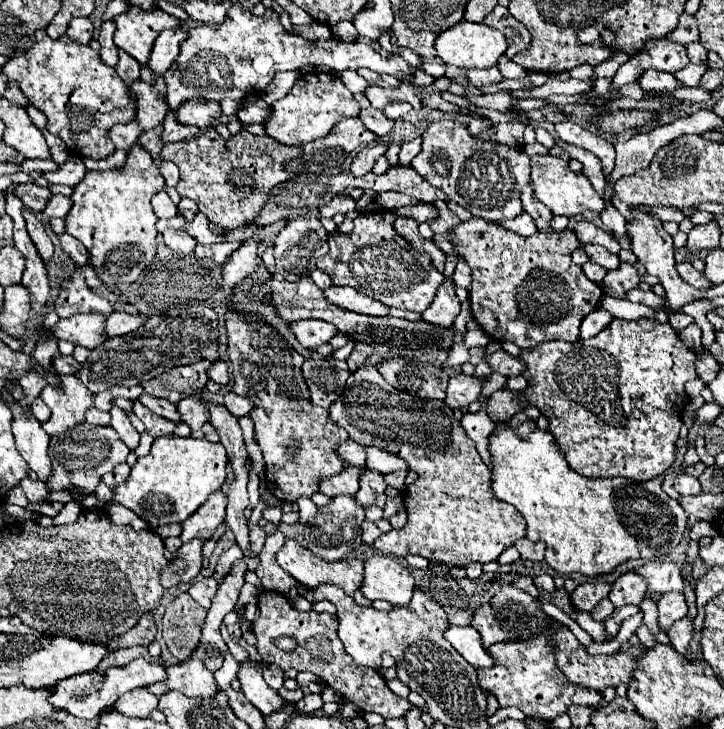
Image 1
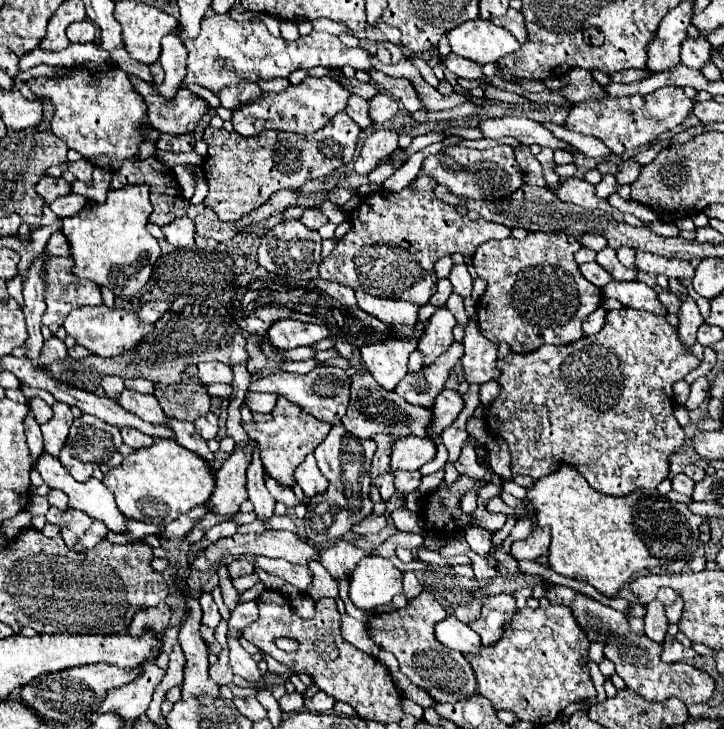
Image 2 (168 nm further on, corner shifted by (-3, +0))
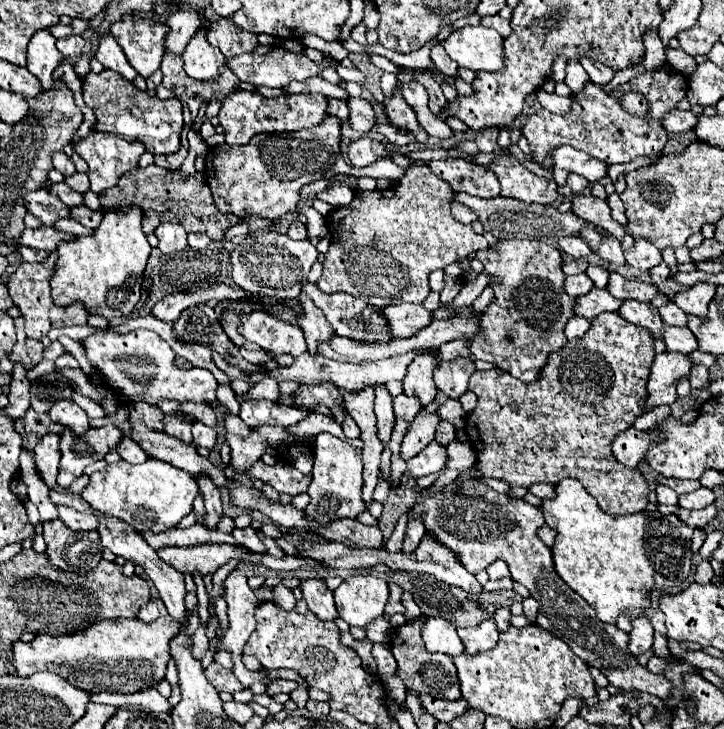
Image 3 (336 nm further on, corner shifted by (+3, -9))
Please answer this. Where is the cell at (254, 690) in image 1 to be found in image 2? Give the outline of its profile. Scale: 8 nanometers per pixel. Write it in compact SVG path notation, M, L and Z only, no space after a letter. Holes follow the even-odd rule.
M234 631L228 635L228 649L230 649L230 663L232 663L232 669L234 669L234 675L238 677L244 677L248 681L258 681L262 675L260 675L260 669L258 669L258 663L250 657L250 653L240 645L240 631Z

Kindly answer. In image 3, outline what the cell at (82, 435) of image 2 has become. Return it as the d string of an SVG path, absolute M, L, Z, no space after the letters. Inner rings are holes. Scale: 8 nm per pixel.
M114 424L100 428L90 428L86 436L74 436L74 432L64 430L60 434L60 474L58 484L70 488L70 484L82 476L84 468L92 462L102 460L108 452L116 450L116 444L122 440L120 430Z

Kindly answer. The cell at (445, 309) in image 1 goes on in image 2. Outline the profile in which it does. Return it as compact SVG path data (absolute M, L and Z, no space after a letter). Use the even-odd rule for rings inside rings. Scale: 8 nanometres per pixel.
M446 307L438 309L430 317L428 331L424 333L424 339L420 339L420 343L418 343L418 351L424 357L424 365L432 365L436 361L436 357L442 355L442 351L450 347L450 343L454 341L454 337L452 337L454 325L456 325L456 319Z

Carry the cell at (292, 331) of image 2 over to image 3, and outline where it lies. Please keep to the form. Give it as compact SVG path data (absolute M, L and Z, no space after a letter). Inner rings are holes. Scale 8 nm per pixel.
M252 312L240 316L242 326L240 334L258 344L264 352L270 354L292 354L302 356L306 352L306 338L300 326L276 320L264 312Z

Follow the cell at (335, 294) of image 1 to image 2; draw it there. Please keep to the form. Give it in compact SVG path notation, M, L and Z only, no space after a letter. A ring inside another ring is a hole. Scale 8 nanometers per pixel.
M356 291L358 307L380 319L386 325L416 325L418 321L418 305L402 299L384 299L374 297L364 291Z

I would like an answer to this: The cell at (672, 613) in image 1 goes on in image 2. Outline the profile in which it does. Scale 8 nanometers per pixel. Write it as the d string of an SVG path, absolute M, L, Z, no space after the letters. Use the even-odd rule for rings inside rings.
M654 599L646 605L646 615L644 615L644 635L650 641L662 643L666 635L668 623L664 623L664 607L660 607L660 601Z

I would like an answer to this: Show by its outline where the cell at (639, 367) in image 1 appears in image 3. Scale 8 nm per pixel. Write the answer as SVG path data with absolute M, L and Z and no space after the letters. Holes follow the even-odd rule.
M604 312L592 320L590 330L582 338L570 340L568 346L548 356L548 364L544 364L534 384L524 384L500 368L476 370L468 388L478 396L478 406L466 418L466 434L478 452L482 474L524 488L540 482L558 484L564 478L572 478L578 480L610 516L644 510L650 494L648 482L638 468L626 468L616 462L612 442L646 412L646 384L656 356L654 342L654 336L650 336L646 328L630 324L620 314Z

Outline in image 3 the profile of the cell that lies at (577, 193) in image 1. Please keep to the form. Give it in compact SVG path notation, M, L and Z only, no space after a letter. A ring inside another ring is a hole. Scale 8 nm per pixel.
M574 194L572 196L572 212L596 226L606 228L614 238L620 240L622 248L628 250L632 246L632 236L624 230L622 224L618 224L616 220L612 220L610 216L610 208L604 200L592 196L592 194Z

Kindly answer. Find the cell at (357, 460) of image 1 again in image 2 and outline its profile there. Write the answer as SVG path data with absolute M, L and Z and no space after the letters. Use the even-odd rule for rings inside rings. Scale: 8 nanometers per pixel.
M342 425L330 429L328 437L320 447L316 447L314 457L322 475L328 479L328 489L320 495L314 495L308 503L306 511L306 539L314 545L342 539L356 521L368 517L372 513L374 503L370 501L370 469L372 457L376 451L376 443L372 439L360 439L350 435Z

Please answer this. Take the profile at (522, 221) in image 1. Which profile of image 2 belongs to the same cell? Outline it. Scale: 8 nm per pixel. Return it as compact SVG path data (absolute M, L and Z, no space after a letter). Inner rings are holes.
M418 173L416 175L416 179L406 187L406 189L402 189L399 193L388 192L388 195L378 191L373 192L370 196L364 198L369 198L369 201L362 201L352 213L350 213L350 231L336 243L336 247L334 247L334 251L330 253L330 257L326 257L326 259L322 259L322 263L320 263L320 277L322 279L328 279L328 281L336 281L336 283L342 283L342 285L348 285L348 287L352 287L354 291L356 289L362 289L362 291L368 291L370 295L376 295L376 297L388 297L388 299L404 299L404 301L410 301L410 303L416 303L416 305L426 305L428 303L428 299L432 297L432 293L436 293L436 275L434 275L434 263L440 259L440 257L444 257L444 255L454 255L454 253L460 253L460 255L464 255L464 257L470 257L470 255L474 255L474 251L476 251L476 247L480 245L480 243L486 243L486 241L490 241L490 239L506 239L506 237L510 237L510 229L508 227L500 227L498 223L492 223L492 221L484 221L484 219L478 219L478 221L472 221L468 215L460 215L458 211L456 211L456 207L450 207L450 205L446 205L446 203L442 203L442 201L438 201L436 199L436 195L434 195L434 187L436 187L438 183L436 183L436 179L432 179L432 177L428 177L428 175L424 175L424 173ZM368 202L376 202L374 203L374 208L370 207Z

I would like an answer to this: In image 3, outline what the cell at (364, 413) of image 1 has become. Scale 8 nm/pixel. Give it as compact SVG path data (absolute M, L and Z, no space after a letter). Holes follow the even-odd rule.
M349 414L346 415L346 418L344 419L344 422L342 422L341 426L346 438L349 439L359 438L360 429Z

